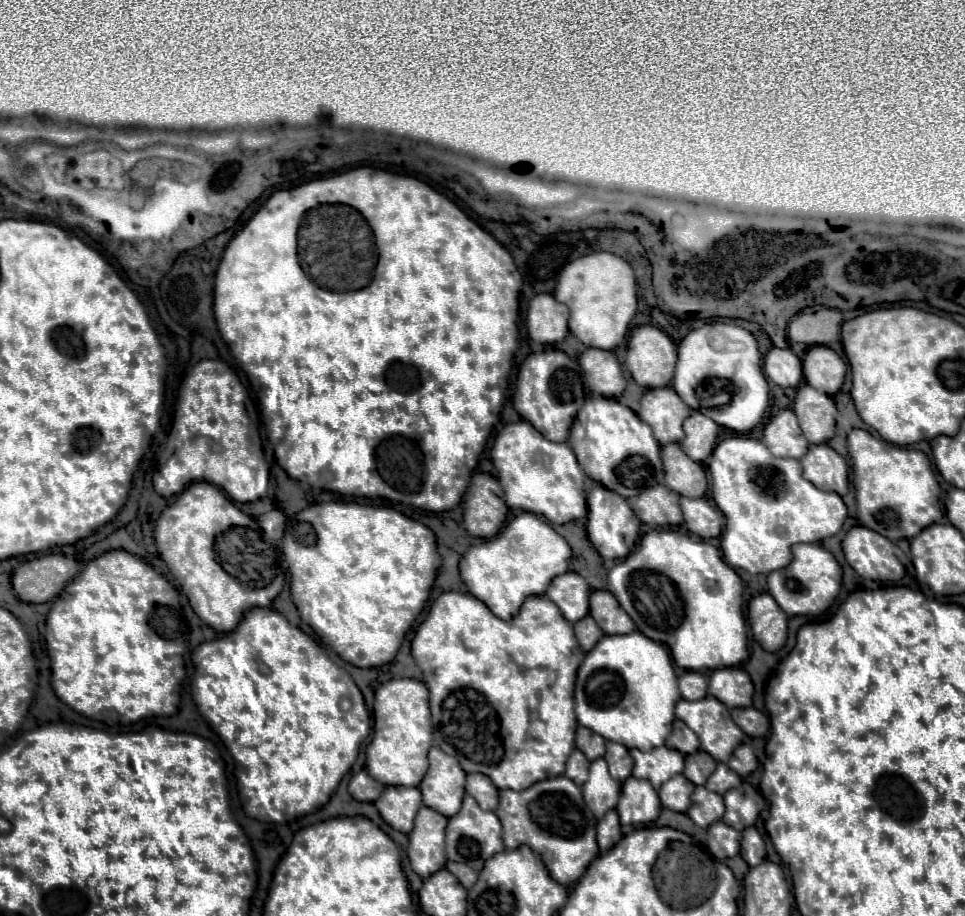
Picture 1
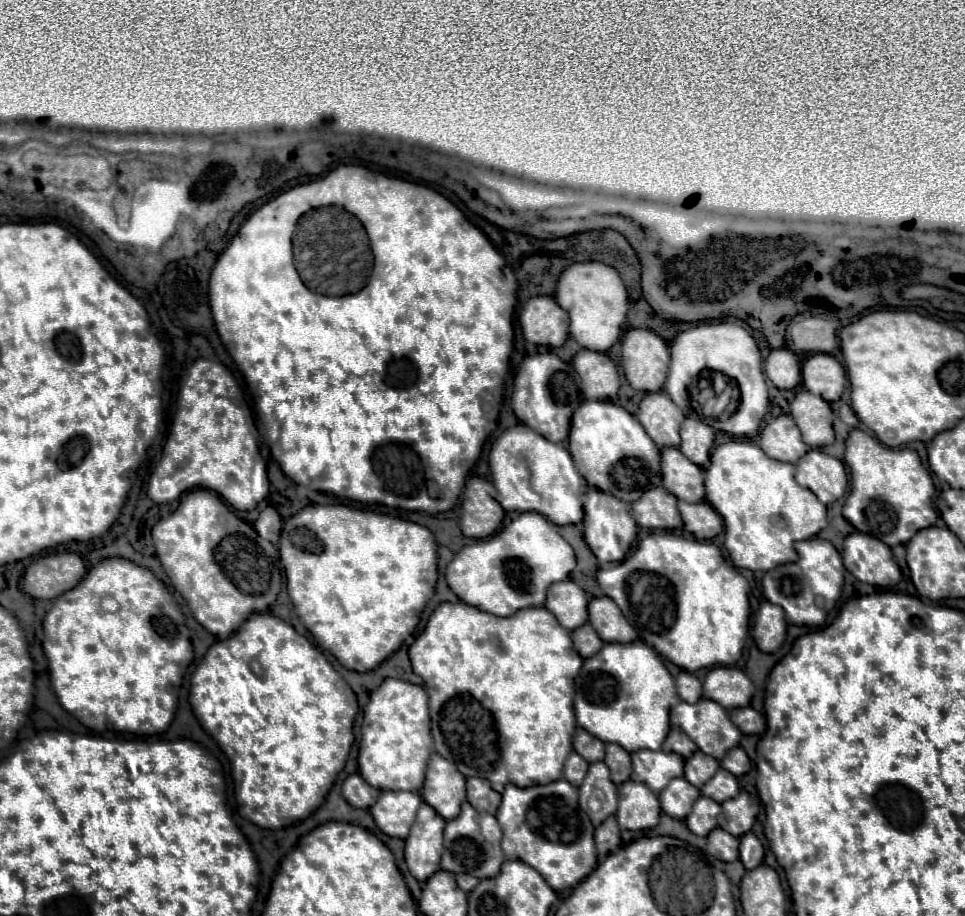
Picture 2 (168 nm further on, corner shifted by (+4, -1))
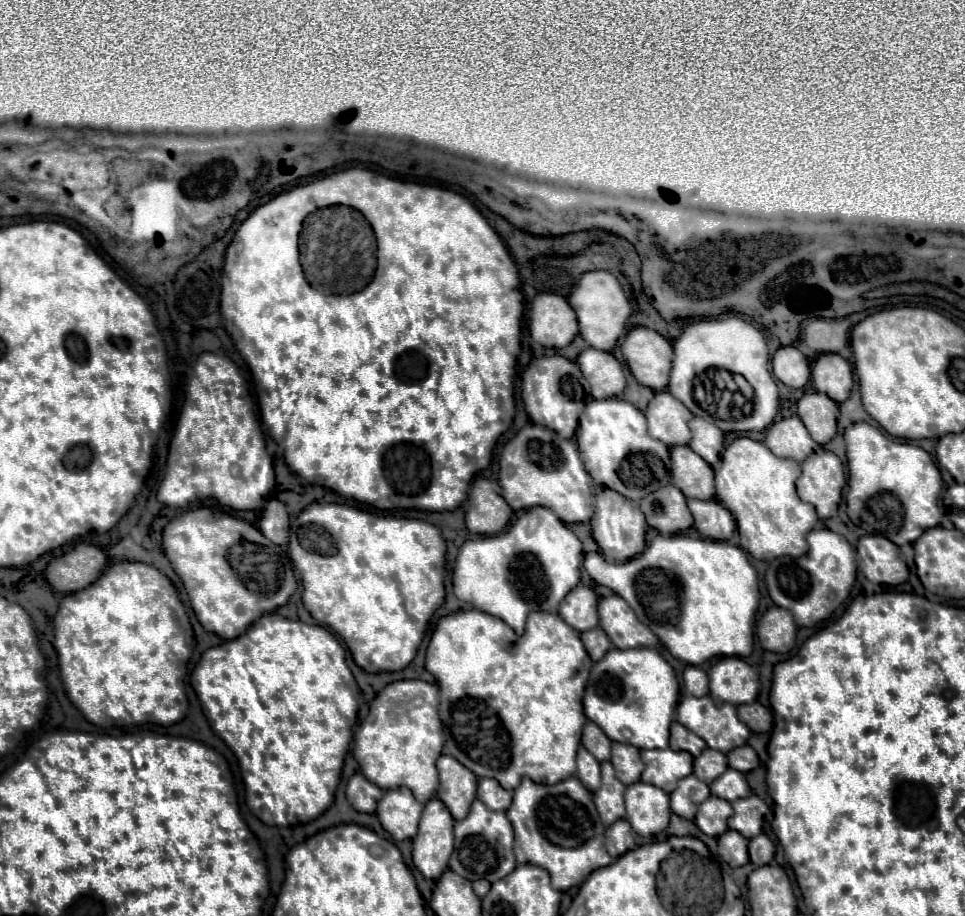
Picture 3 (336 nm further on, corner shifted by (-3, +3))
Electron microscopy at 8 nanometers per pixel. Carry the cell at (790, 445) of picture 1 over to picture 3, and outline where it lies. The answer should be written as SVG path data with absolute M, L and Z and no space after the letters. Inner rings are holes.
M793 415L787 419L777 421L767 429L765 445L777 455L777 457L787 457L795 461L803 461L809 457L809 453L819 451L819 445L809 437L809 431L805 429L803 421Z

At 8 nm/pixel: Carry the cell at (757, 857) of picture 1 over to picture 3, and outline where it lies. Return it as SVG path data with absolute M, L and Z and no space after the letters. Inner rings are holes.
M761 833L749 841L749 859L755 867L771 863L773 855L775 855L775 845L767 835Z

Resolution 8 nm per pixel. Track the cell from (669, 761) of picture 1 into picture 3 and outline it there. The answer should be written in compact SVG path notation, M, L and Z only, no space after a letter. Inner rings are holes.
M643 749L641 759L645 763L641 781L657 785L665 793L671 793L677 787L677 781L693 771L693 757L685 751Z

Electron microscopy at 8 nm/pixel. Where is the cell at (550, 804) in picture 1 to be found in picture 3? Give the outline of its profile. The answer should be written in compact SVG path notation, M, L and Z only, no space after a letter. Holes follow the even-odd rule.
M523 777L521 785L513 789L513 803L507 809L507 817L515 831L517 863L541 865L549 871L553 887L559 891L581 885L591 871L613 861L609 853L605 853L605 827L593 805L591 791L585 789L577 777L555 785L539 785Z

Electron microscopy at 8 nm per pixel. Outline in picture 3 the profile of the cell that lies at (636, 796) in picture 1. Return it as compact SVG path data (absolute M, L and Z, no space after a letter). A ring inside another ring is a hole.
M637 781L625 791L627 821L639 835L655 835L669 825L669 795L655 785Z

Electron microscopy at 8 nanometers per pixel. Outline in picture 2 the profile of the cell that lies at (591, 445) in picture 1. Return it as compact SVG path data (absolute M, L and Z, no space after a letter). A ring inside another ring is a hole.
M584 401L572 415L570 455L578 473L604 493L626 503L636 501L646 489L662 485L660 449L650 441L642 425L624 409L610 401ZM624 457L642 457L644 461L620 461Z

